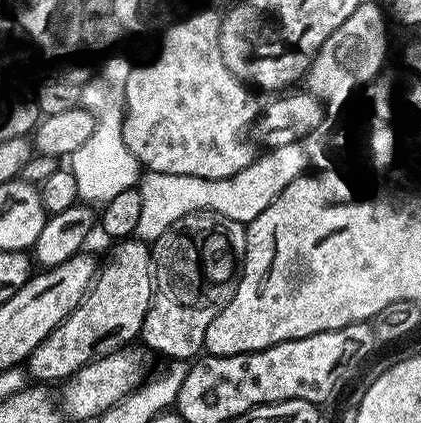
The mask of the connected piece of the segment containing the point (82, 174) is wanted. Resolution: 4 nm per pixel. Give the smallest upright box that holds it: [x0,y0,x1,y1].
[68,56,140,206]

